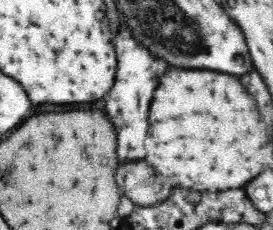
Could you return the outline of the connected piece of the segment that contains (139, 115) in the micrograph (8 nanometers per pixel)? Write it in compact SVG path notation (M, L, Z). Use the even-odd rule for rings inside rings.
M121 26L119 36L115 38L115 50L117 50L117 74L115 84L111 92L105 96L105 110L109 114L111 124L117 130L117 154L119 162L135 162L145 158L145 138L147 138L147 118L149 118L149 106L153 92L159 84L159 78L165 74L165 62L153 58L149 50L141 48L137 40L133 38L133 32L129 28Z

